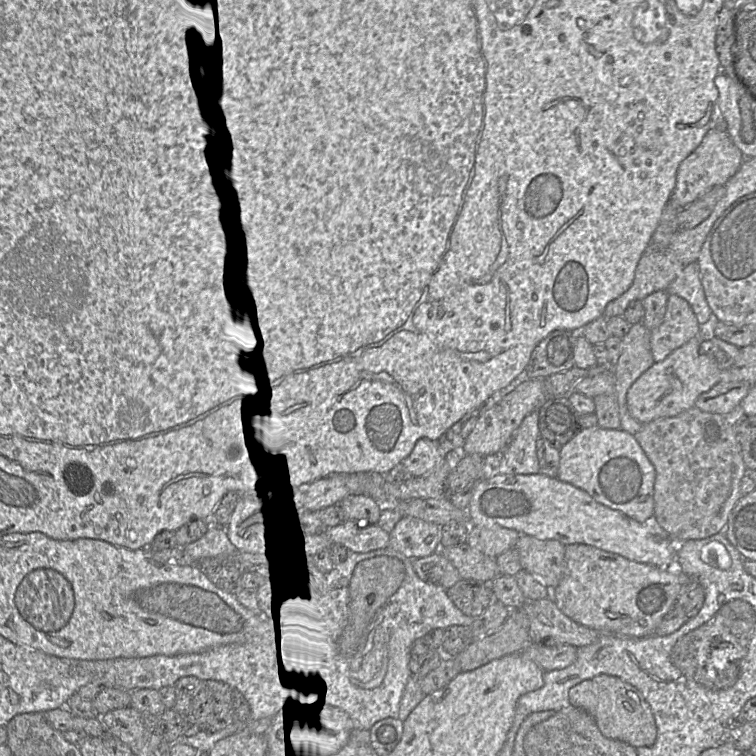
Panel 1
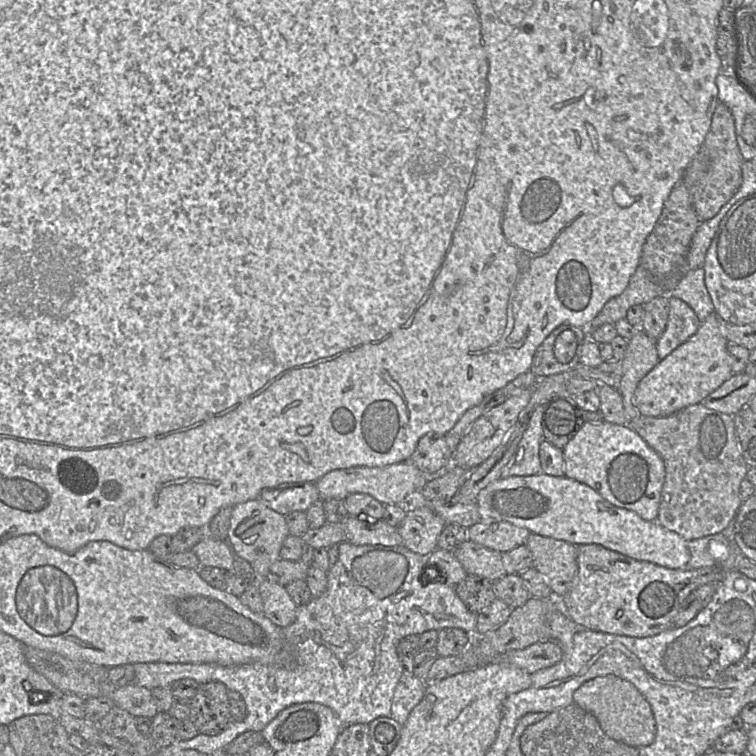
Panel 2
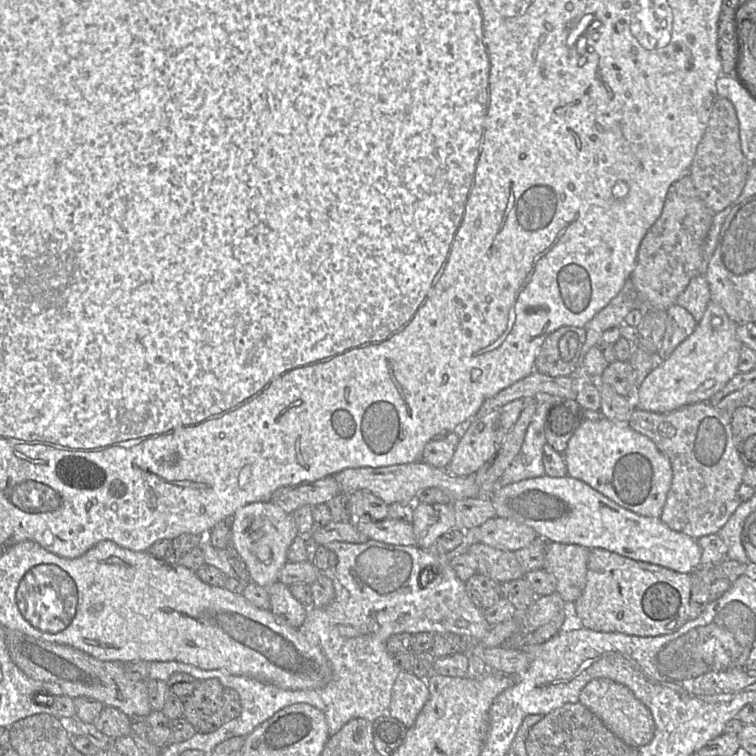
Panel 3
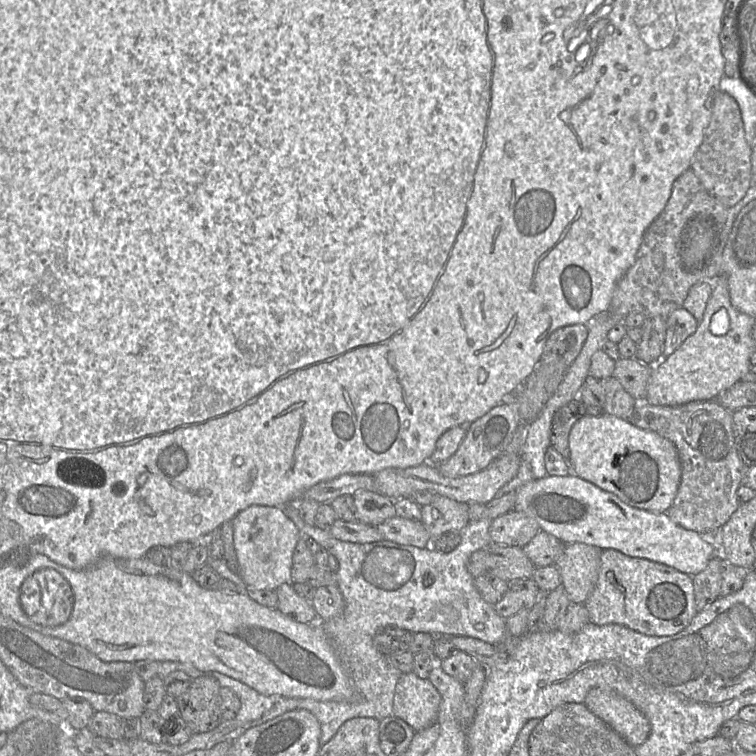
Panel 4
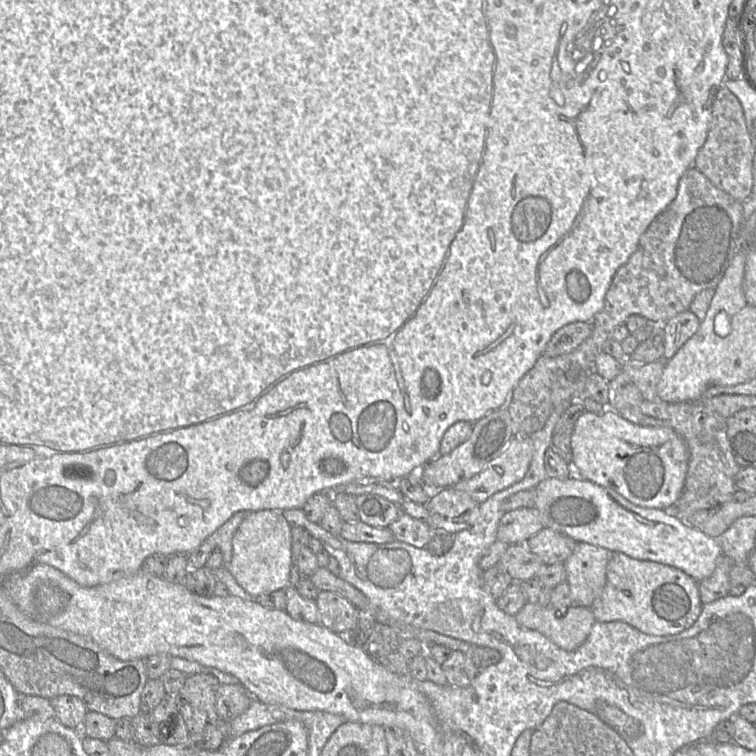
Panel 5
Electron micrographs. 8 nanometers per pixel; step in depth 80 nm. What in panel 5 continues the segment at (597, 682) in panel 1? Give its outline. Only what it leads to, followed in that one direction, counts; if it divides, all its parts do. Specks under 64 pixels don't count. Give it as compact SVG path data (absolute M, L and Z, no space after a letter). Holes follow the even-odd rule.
M604 701L596 703L595 714L618 732L625 741L635 740L643 733L643 726L638 720Z

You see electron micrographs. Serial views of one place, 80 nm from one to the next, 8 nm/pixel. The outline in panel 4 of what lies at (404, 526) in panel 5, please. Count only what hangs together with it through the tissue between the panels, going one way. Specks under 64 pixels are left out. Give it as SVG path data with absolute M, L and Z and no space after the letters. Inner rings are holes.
M395 516L375 527L384 540L422 549L430 548L431 536L422 522Z

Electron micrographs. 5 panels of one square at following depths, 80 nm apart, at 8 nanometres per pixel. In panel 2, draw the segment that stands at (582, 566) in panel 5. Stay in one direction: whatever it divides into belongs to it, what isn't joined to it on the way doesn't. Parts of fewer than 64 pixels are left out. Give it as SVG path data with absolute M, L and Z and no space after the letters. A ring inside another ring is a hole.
M532 533L524 545L531 552L532 568L546 579L551 589L551 597L562 598L577 575L577 546Z

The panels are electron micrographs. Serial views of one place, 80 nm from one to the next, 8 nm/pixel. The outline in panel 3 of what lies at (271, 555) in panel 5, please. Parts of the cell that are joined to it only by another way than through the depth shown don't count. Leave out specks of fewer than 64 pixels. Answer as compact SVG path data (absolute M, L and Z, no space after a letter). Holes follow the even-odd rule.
M270 501L242 506L231 518L231 544L246 564L250 582L261 587L278 582L279 573L287 563L287 550L297 535L299 534L292 515Z

